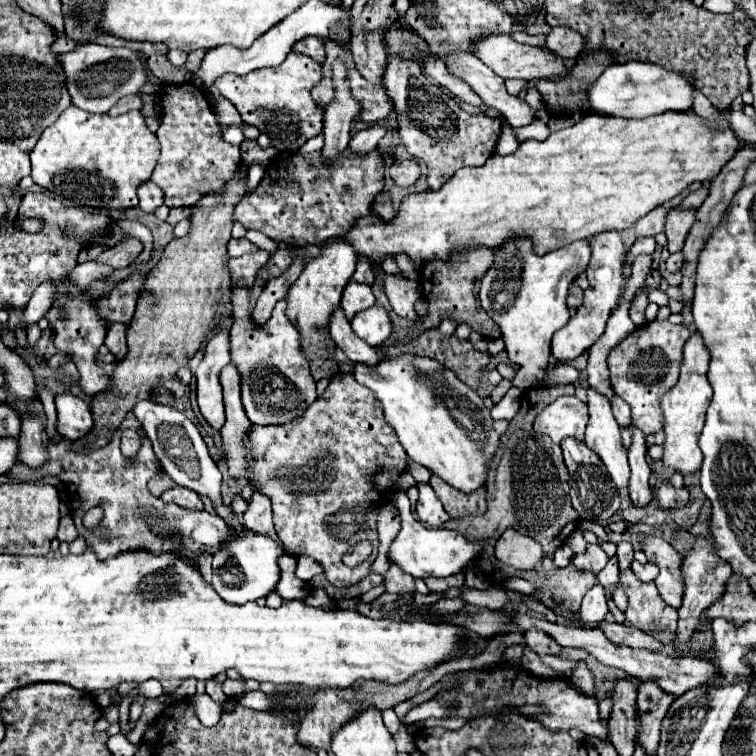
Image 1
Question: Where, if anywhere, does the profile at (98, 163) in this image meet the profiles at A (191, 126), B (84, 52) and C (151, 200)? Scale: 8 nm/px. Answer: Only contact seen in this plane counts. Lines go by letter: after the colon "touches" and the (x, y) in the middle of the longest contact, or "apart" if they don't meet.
A: touches (158, 154)
B: touches (88, 111)
C: touches (137, 188)

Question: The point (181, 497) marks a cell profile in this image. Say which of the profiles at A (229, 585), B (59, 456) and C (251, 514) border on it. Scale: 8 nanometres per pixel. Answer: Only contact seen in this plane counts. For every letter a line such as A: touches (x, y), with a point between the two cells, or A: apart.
A: apart
B: touches (179, 505)
C: apart

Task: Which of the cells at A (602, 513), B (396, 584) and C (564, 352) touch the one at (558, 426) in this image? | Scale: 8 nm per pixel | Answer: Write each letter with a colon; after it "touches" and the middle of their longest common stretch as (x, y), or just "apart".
A: touches (571, 437)
B: apart
C: apart

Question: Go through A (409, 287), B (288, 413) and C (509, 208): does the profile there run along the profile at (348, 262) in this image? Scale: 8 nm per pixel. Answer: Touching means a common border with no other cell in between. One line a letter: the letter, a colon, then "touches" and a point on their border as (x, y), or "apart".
A: apart
B: touches (297, 329)
C: touches (351, 245)

